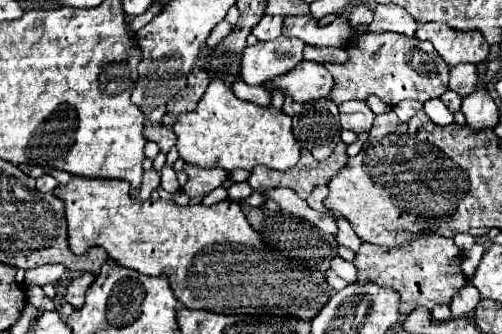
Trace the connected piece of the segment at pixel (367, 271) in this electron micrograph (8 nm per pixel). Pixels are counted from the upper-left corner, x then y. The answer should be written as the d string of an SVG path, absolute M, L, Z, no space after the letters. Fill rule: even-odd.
M422 235L408 243L408 247L400 249L384 249L372 243L362 243L356 251L354 265L358 269L358 283L376 283L380 287L392 289L400 295L400 313L408 315L416 307L432 309L434 305L446 303L450 305L456 291L460 291L468 281L460 267L464 253L456 247L454 239L438 237L438 235Z

